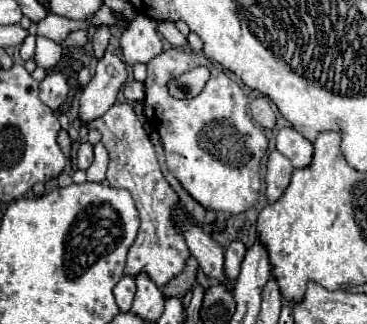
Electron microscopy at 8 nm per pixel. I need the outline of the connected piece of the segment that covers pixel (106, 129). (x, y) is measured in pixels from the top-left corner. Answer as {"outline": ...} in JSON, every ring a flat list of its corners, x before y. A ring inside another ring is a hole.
{"outline":[[129,103,113,105,103,117,93,121,93,125,89,127,101,131,103,135,101,143,109,151,109,169,107,169,109,185,127,189,133,195,135,205,139,209,139,217,141,217,141,229,139,229,135,243,129,249,125,273,135,277,139,271,145,271,153,279,155,285,163,287,177,273,181,273,185,261,189,259,189,249,185,245,185,239,171,225,171,219,169,219,171,207,177,207,179,201,177,201,175,191,165,181,159,169,155,147,151,139,147,137,147,133,143,131,143,125,135,117]]}

